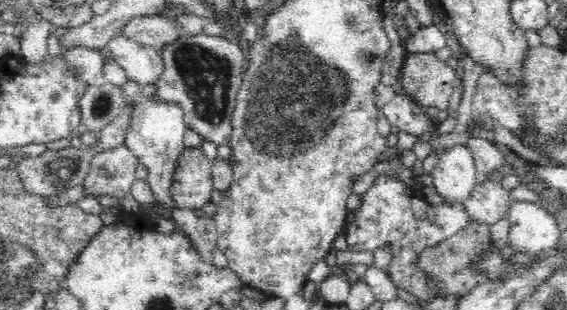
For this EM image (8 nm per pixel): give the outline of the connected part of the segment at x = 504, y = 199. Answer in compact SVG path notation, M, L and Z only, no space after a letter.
M498 182L478 183L470 194L462 200L466 212L472 221L494 224L500 218L506 218L515 199L511 191Z

